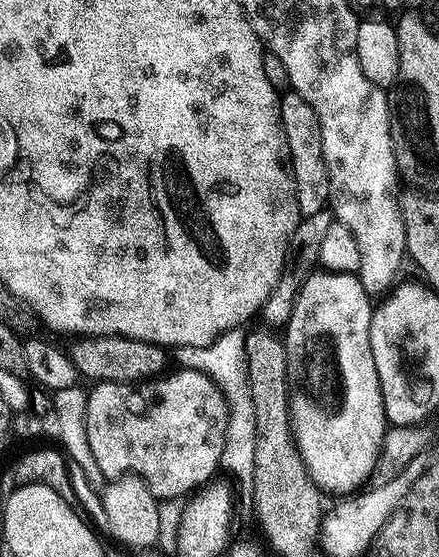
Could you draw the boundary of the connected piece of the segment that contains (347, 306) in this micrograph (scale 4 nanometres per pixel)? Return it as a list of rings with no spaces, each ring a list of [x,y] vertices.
[[[316,271],[305,279],[293,315],[285,327],[287,381],[291,385],[291,434],[313,483],[327,495],[351,495],[362,490],[372,480],[377,459],[385,449],[389,422],[369,343],[372,312],[372,298],[365,287],[361,287],[356,274]]]

